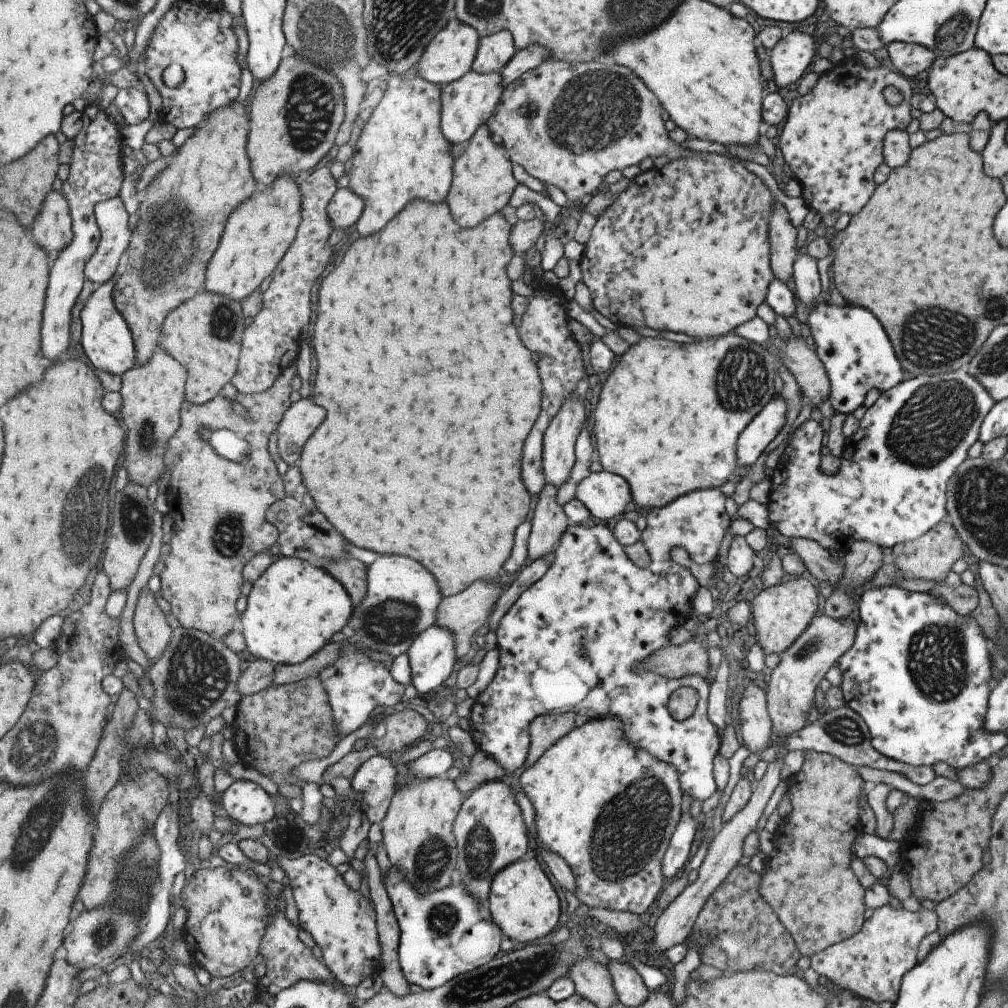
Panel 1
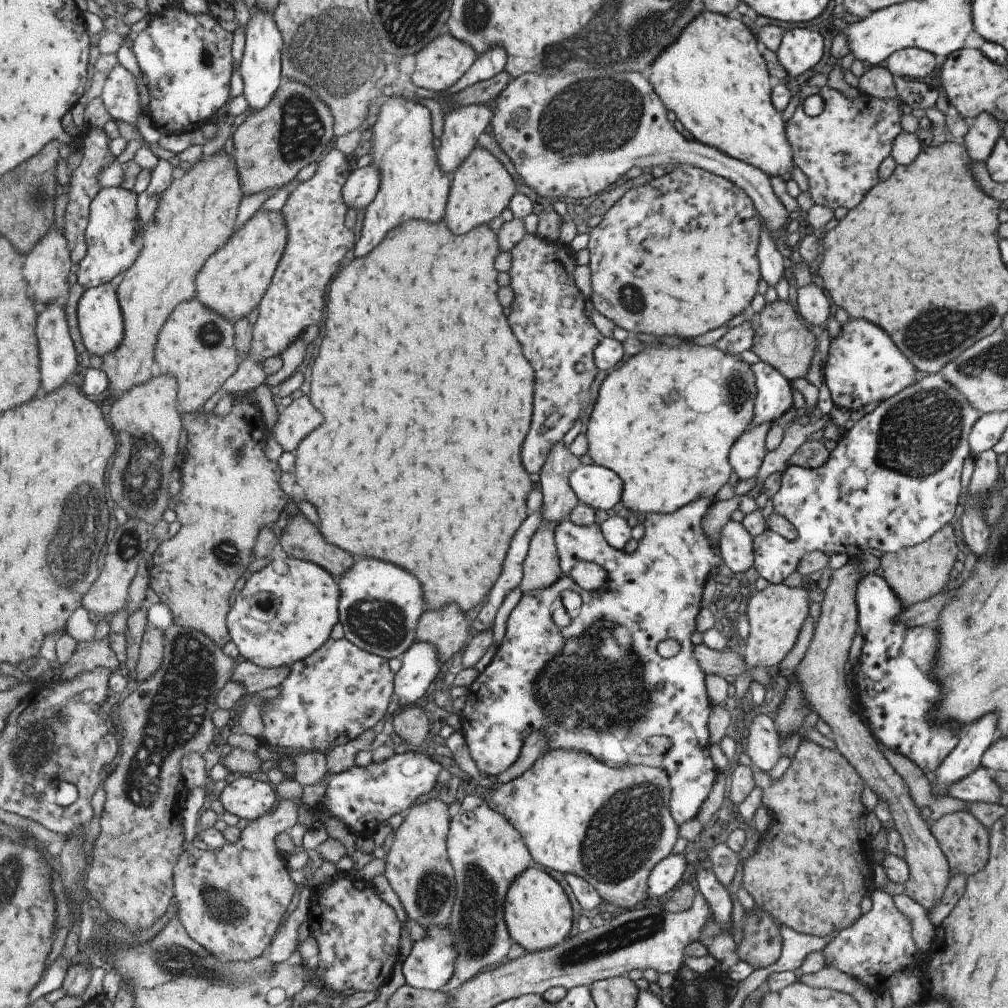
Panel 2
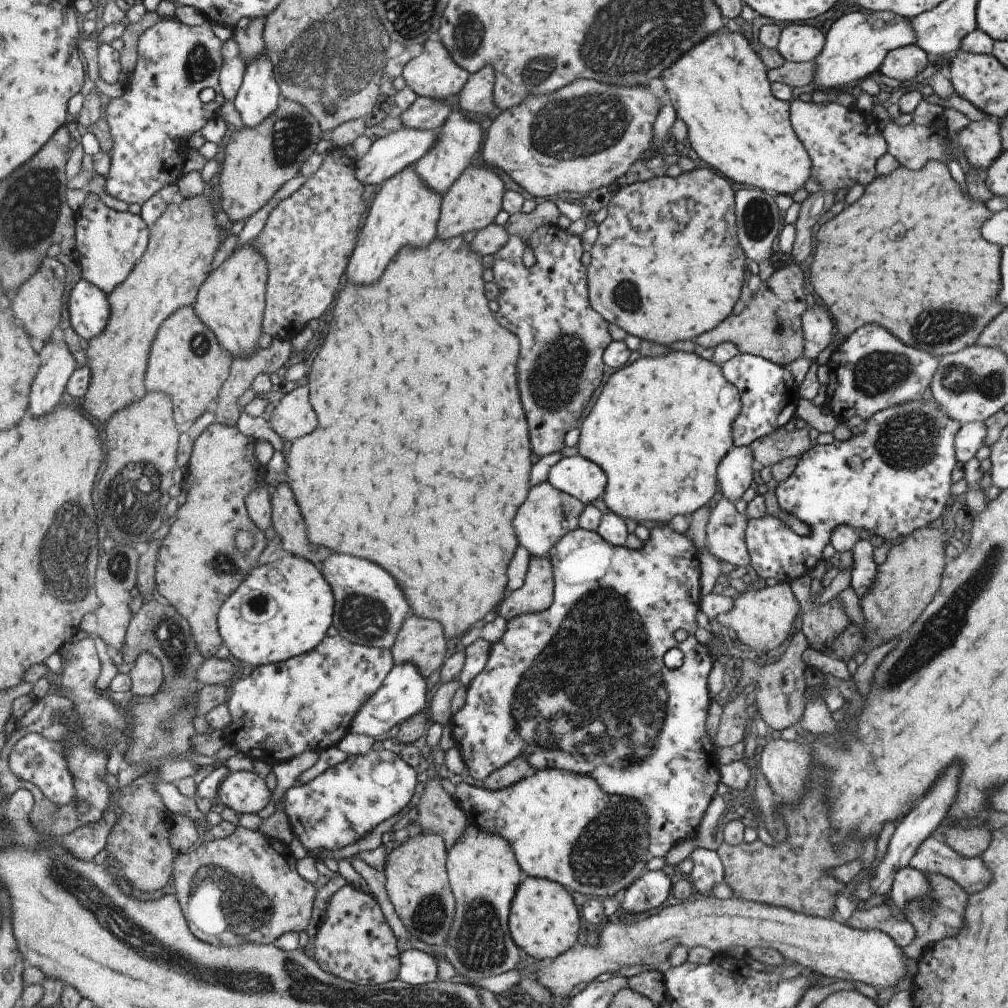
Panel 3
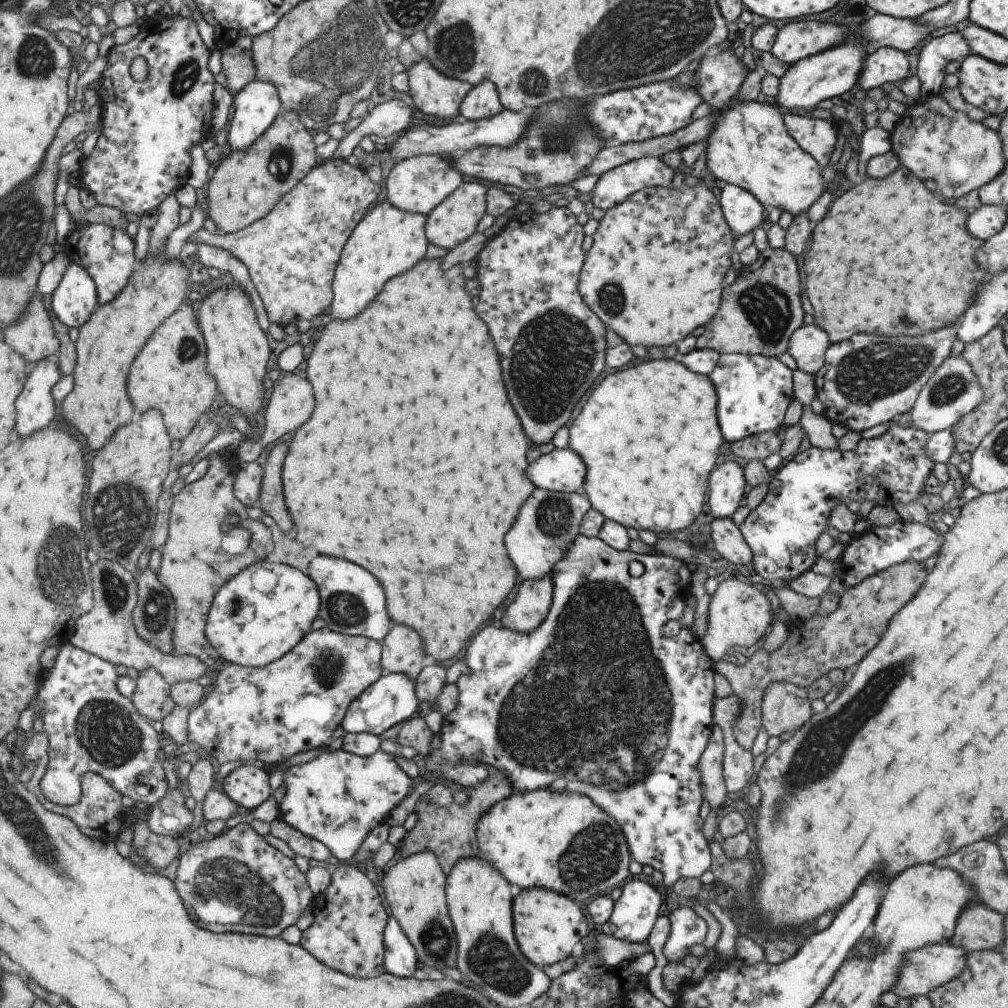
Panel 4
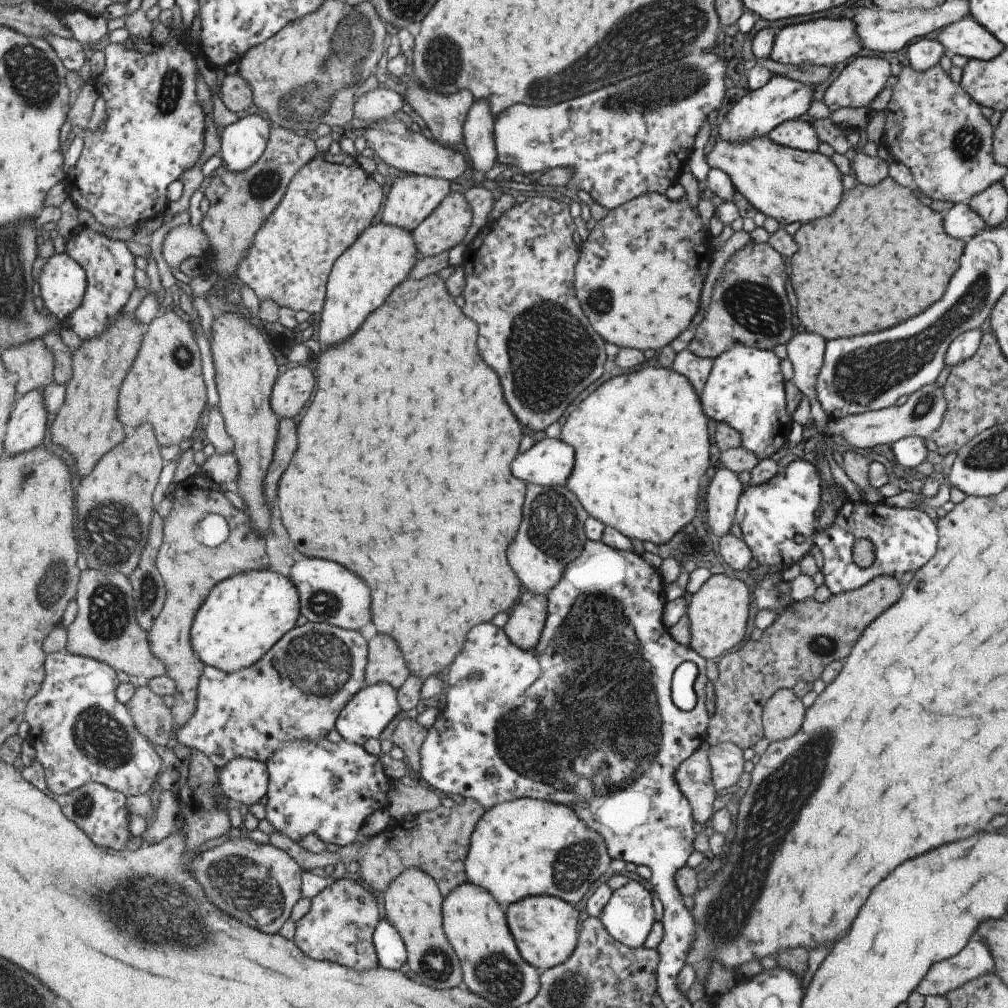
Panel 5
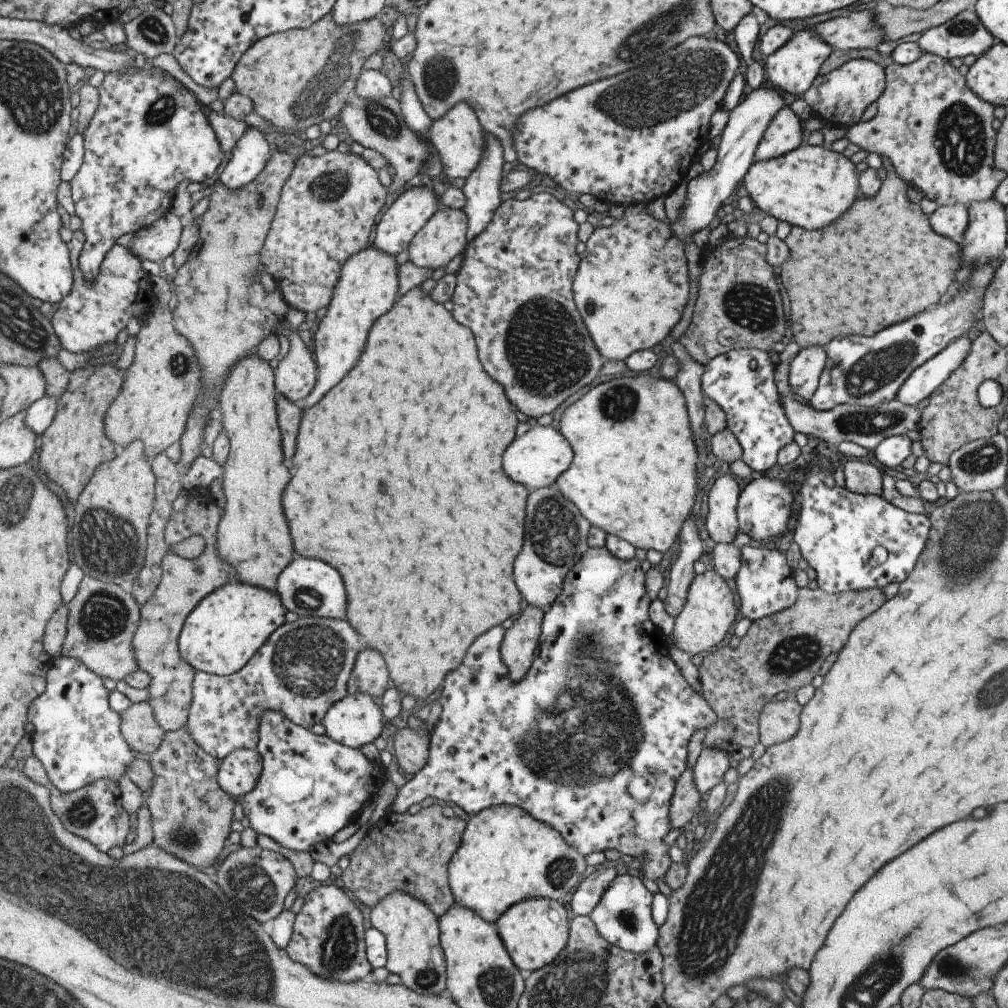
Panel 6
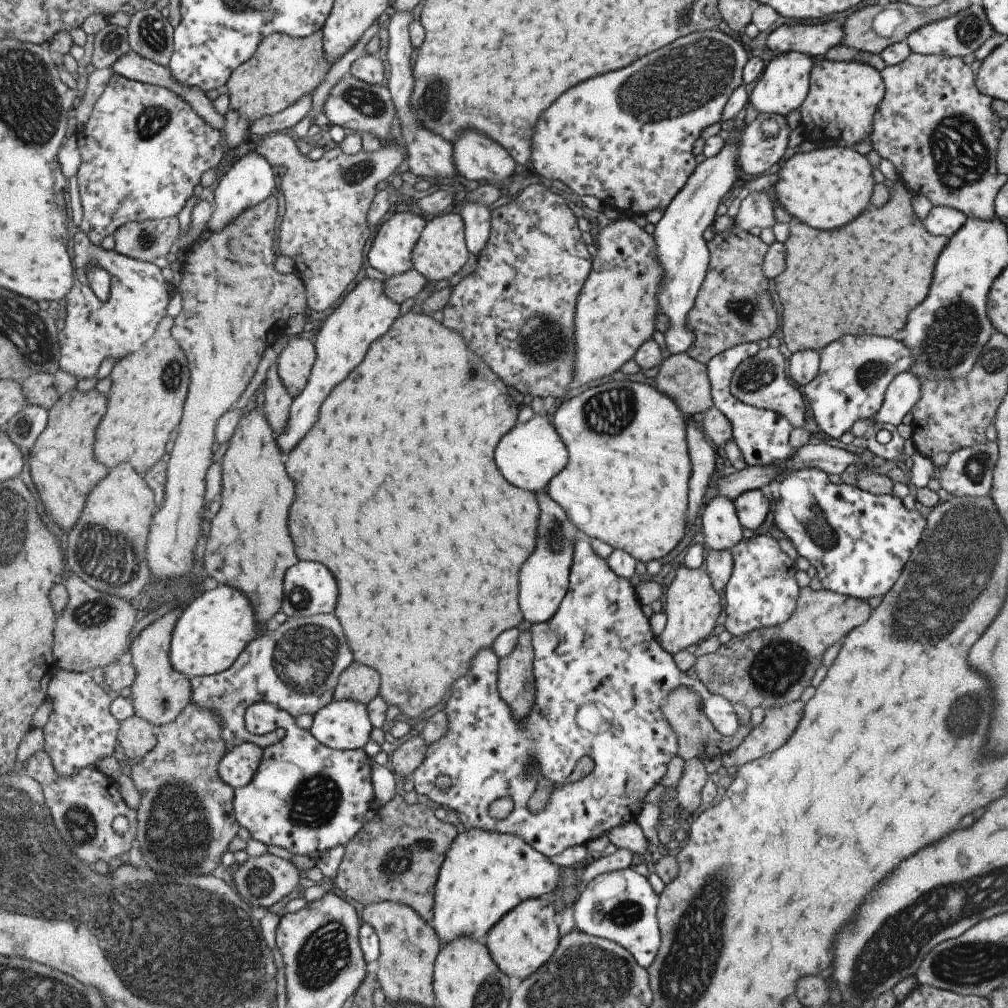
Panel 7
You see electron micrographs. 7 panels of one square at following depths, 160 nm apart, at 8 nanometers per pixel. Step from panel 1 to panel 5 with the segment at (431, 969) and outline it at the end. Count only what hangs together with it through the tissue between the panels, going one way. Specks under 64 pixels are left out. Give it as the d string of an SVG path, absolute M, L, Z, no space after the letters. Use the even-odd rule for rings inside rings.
M382 919L374 935L374 944L383 969L404 970L406 964L406 949L397 930Z

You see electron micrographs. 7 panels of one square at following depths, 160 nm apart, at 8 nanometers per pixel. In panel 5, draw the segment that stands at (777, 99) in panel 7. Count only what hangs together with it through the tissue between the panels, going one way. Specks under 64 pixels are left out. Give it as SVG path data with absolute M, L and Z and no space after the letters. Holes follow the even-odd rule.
M817 18L801 24L781 28L773 38L769 59L785 66L798 67L801 64L824 65L843 63L862 49L862 42L856 33L852 20Z

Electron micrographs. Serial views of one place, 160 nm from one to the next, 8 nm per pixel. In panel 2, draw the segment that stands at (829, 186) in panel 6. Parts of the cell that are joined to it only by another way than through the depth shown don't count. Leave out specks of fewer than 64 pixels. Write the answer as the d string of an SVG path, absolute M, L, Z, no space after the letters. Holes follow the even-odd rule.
M706 9L697 16L687 28L677 36L675 44L669 44L653 64L649 64L648 82L667 111L673 112L676 120L693 139L717 152L753 166L767 178L780 176L780 180L791 178L790 170L793 164L793 150L785 136L785 121L781 112L771 104L771 88L769 76L763 58L757 52L756 40L749 30L735 16L721 16Z

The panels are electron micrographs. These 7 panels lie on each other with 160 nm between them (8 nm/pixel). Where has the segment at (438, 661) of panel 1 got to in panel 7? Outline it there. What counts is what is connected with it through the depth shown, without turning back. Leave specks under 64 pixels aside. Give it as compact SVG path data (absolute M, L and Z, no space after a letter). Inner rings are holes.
M333 700L315 716L311 732L332 749L364 749L374 724L369 707L356 700Z

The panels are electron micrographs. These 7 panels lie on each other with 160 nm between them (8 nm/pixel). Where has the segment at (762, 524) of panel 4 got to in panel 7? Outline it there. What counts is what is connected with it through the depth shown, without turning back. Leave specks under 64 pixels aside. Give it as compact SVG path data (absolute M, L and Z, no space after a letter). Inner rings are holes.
M762 489L742 492L732 502L739 524L743 528L755 530L765 520L765 514L771 509L771 501Z

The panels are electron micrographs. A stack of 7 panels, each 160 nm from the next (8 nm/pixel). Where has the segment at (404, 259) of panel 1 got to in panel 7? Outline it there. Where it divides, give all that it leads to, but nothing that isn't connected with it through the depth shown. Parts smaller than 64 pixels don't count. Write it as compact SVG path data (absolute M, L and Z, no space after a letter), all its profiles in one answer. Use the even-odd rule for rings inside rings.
M409 309L389 330L391 332L385 332L385 336L373 344L369 360L365 360L365 364L361 364L361 368L357 368L357 372L353 372L353 376L349 376L349 380L345 380L345 384L341 384L341 388L325 400L317 428L301 440L301 448L297 448L297 452L289 454L291 458L287 468L293 480L297 480L297 500L293 502L289 528L297 544L297 556L301 560L319 560L337 576L341 584L337 616L341 624L345 624L345 634L349 636L357 662L369 664L381 672L381 698L387 705L395 705L411 723L421 712L441 702L449 684L467 672L469 660L479 648L491 646L499 632L521 622L517 606L517 570L533 550L539 510L533 494L507 484L493 464L495 444L516 425L519 410L509 394L505 406L503 382L493 376L493 372L465 346L457 331L435 322L431 315L421 310L413 312Z

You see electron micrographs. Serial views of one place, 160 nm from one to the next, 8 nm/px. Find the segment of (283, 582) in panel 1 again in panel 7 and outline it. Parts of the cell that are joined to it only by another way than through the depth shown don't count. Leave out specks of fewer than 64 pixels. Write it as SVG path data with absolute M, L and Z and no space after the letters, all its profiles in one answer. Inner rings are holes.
M219 584L219 588L197 594L180 616L172 636L173 666L191 679L222 673L229 670L248 644L261 634L252 600L241 589Z

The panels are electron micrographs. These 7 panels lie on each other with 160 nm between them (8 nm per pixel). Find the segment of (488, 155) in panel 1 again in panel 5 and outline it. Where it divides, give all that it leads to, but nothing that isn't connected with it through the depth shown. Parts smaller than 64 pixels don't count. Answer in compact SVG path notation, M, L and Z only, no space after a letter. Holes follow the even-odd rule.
M461 188L450 192L412 231L416 252L422 257L448 252L465 237L472 222L472 211L463 192Z

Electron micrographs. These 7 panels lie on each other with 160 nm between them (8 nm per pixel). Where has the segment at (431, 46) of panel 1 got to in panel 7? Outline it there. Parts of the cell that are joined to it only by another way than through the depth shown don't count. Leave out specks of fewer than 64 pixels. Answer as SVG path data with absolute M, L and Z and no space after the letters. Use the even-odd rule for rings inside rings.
M460 132L451 142L451 160L456 174L460 174L467 180L489 180L491 184L500 188L507 187L505 180L515 173L515 162L512 156L498 143L481 136L479 132Z

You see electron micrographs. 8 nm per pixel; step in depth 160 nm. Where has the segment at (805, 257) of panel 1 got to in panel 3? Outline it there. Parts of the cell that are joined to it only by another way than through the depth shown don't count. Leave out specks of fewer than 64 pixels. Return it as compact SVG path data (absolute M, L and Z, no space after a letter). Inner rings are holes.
M821 306L806 307L802 312L800 323L804 338L804 356L815 361L817 354L830 342L833 324L825 308Z

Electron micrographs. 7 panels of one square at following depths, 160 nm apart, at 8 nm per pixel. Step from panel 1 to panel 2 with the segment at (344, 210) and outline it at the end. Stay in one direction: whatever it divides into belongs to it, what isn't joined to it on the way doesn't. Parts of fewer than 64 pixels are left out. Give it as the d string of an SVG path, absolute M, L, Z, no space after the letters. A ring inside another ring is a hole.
M375 162L364 168L357 168L345 184L345 204L357 210L367 209L379 194L379 188L381 188L381 170Z

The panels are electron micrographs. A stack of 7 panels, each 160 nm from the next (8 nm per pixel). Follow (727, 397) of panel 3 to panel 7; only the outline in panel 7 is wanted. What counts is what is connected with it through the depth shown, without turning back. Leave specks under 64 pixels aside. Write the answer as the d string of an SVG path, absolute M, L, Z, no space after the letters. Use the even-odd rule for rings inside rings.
M613 380L613 382L603 382L601 386L593 390L585 390L577 394L575 398L563 402L551 420L554 429L558 432L562 443L568 452L566 465L546 484L546 493L554 503L557 503L567 515L567 518L578 528L584 538L593 537L608 545L613 549L621 549L630 554L635 560L649 562L663 558L665 554L671 552L686 528L686 510L688 495L688 478L690 477L690 458L686 447L686 424L683 421L682 412L677 405L666 394L659 392L655 386L641 384L641 382L631 382L631 380Z

